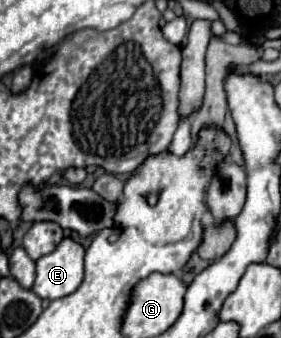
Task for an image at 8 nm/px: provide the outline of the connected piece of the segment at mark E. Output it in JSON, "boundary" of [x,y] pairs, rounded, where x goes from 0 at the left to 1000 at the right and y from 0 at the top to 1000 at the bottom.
{"boundary":[[[231,704],[181,751],[132,769],[132,822],[110,858],[153,888],[203,888],[260,870],[295,834],[302,740]]]}

